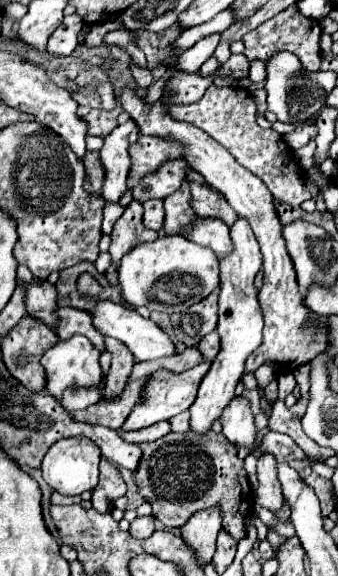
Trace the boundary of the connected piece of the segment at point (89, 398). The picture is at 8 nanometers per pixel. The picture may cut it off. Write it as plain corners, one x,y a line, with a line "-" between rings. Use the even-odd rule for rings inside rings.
102,383
96,385
96,387
88,387
88,389
80,387
80,391
64,391
60,403
68,411
86,409
86,407
90,407
90,405
94,405
94,403
100,401
100,395
102,395
100,387
102,387

